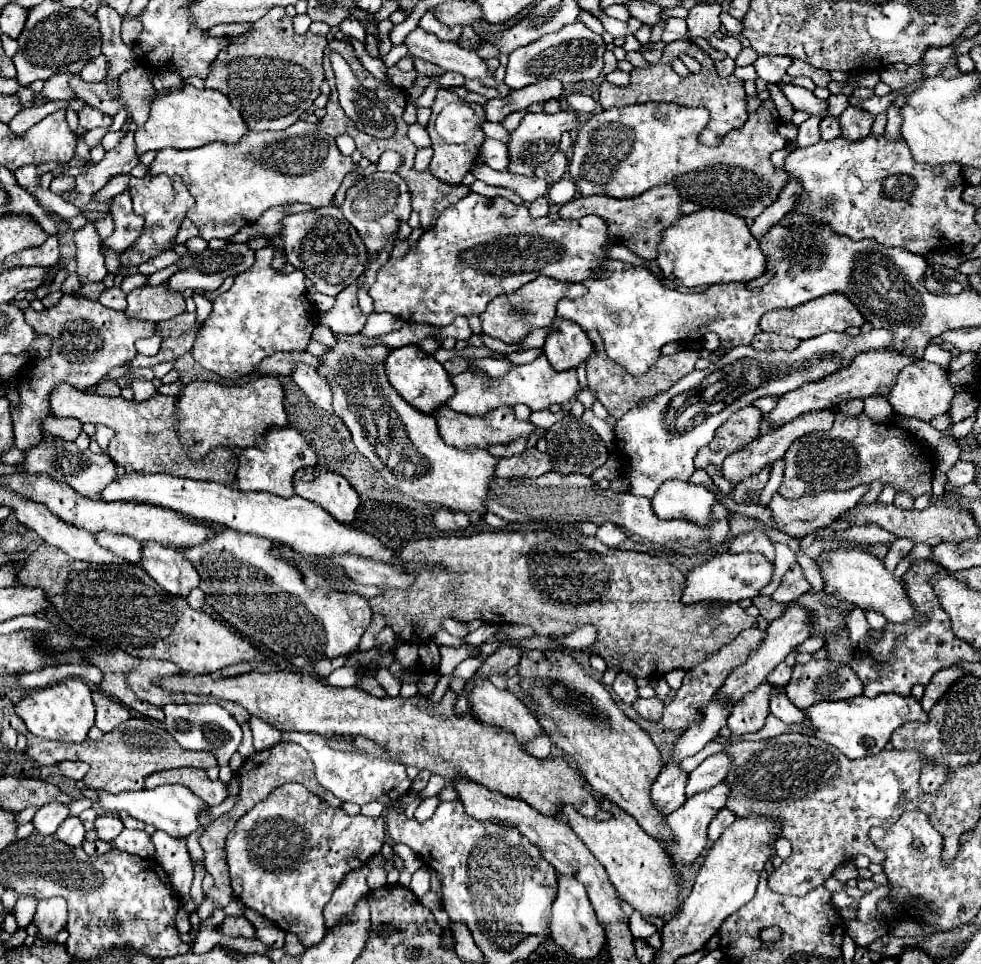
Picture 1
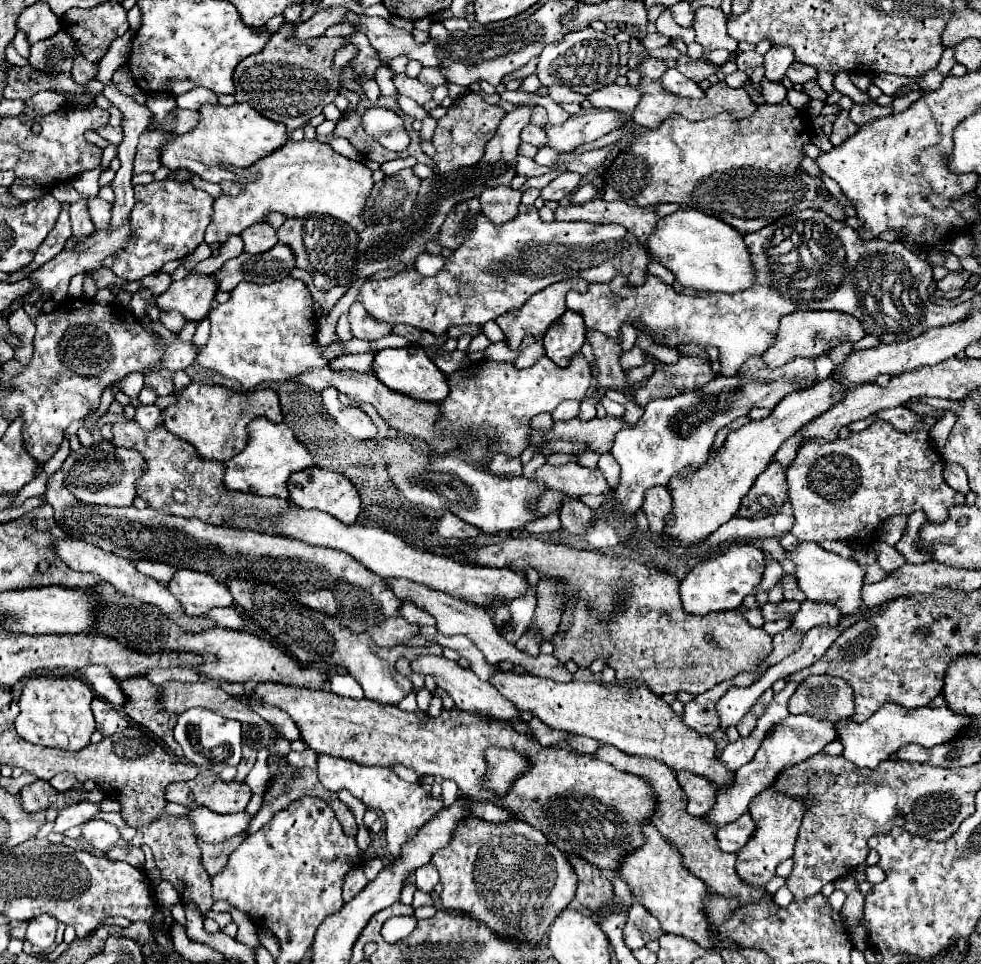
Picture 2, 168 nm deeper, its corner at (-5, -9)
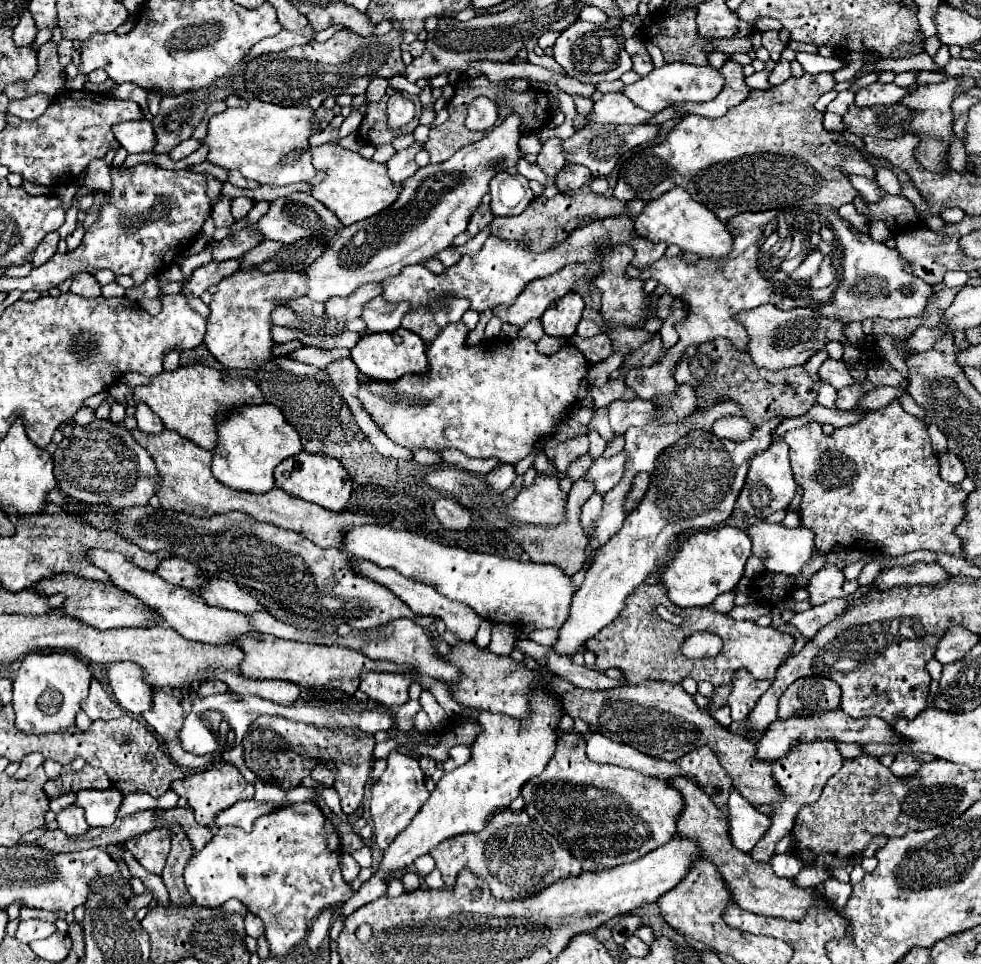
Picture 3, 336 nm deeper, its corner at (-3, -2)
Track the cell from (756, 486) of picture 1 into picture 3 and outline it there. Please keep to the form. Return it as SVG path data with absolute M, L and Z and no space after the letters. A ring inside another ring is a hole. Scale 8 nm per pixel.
M773 440L771 446L757 454L751 464L749 464L749 474L745 480L745 486L739 494L739 506L741 510L745 510L749 516L755 518L767 518L769 514L777 512L777 510L787 510L789 502L793 500L795 494L795 478L793 478L793 470L789 464L789 448L783 440Z

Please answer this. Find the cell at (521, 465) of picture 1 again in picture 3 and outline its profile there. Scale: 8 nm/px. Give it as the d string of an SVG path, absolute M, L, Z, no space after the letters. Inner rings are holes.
M623 452L611 456L611 458L599 458L593 462L593 466L589 468L587 476L589 480L593 480L595 490L599 494L609 492L615 484L619 484L619 480L623 478L623 468L627 464L627 458L623 456Z

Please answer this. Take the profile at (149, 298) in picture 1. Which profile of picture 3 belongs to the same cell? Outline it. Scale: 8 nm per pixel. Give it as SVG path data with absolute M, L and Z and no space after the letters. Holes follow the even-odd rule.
M225 260L225 262L209 262L199 266L191 280L183 284L183 294L185 296L201 296L205 290L209 290L211 284L219 284L221 278L231 276L233 272L237 272L241 266L241 260Z

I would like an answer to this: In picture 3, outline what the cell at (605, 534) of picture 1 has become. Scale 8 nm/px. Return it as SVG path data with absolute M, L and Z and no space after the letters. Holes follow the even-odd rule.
M593 494L581 508L581 526L585 530L591 528L591 524L595 522L595 518L601 514L601 506L603 506L603 496L601 494Z

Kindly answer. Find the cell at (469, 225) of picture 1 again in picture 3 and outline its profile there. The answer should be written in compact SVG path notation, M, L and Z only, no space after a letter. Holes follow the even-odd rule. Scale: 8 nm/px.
M615 216L615 218L607 218L607 220L595 220L585 228L573 230L567 236L567 240L563 240L559 246L555 246L555 248L551 248L549 252L543 252L543 254L527 252L527 248L519 246L519 242L515 244L515 242L491 236L483 244L479 254L475 254L475 258L463 256L459 264L447 268L443 274L433 274L425 266L407 266L407 268L403 268L403 272L399 272L399 276L393 276L391 280L381 282L381 286L383 286L381 296L387 302L403 302L403 300L407 300L407 302L411 302L411 308L417 310L417 308L425 306L433 298L441 298L441 296L451 294L451 296L467 298L471 302L471 310L483 312L483 310L495 308L499 304L513 304L527 282L531 282L535 278L549 276L549 274L557 272L559 268L563 268L565 264L599 260L605 254L605 248L613 246L613 244L629 244L631 248L635 248L635 256L633 256L633 266L635 268L651 266L667 250L667 244L651 244L651 240L643 240L635 232L631 218L627 218L627 216L617 218Z

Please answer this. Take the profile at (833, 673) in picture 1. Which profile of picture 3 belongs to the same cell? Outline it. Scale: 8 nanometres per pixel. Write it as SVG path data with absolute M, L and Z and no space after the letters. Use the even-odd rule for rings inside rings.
M807 676L795 680L779 698L779 718L815 716L815 712L837 710L841 704L841 688L829 678Z

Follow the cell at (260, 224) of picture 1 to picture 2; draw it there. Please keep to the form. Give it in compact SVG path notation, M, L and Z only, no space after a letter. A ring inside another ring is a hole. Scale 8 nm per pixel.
M269 223L251 225L240 236L245 243L245 251L251 255L265 253L273 245L277 245L277 229L273 229Z

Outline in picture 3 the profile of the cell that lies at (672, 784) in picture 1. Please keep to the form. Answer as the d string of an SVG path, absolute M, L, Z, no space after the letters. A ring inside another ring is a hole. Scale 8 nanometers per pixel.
M703 746L687 752L683 758L679 758L679 766L697 778L699 788L703 788L717 806L727 804L727 796L731 792L731 778L727 776L727 772L723 772L711 748Z

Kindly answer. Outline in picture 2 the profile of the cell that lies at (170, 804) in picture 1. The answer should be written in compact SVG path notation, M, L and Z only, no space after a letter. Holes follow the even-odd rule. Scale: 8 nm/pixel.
M189 807L183 817L191 823L195 839L203 843L221 843L245 831L251 821L251 815L247 813L217 815L207 807Z

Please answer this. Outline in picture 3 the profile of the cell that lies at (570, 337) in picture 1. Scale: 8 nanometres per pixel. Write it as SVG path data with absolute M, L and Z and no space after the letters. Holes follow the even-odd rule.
M577 292L565 294L561 300L551 304L545 314L541 316L543 328L547 336L561 336L571 338L575 334L575 328L583 314L583 298Z

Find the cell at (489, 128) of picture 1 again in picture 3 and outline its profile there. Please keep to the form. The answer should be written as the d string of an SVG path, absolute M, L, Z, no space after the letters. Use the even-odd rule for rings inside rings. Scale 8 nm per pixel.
M535 134L521 136L519 146L521 146L521 150L523 150L525 154L535 154L535 156L537 156L537 154L541 152L541 144L539 144L539 140L537 140L537 136L535 136Z

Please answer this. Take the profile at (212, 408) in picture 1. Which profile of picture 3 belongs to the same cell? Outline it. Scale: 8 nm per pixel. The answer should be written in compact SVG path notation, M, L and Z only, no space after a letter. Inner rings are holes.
M179 366L173 372L163 370L159 376L153 376L149 384L137 386L133 390L133 400L145 402L163 420L167 430L175 430L177 434L181 434L183 438L195 442L197 446L201 446L205 450L213 450L215 444L217 444L217 426L215 424L217 424L217 414L219 412L223 412L225 408L229 410L229 408L237 408L237 406L243 406L243 404L263 404L265 402L253 380L233 378L225 372L219 372L219 370L209 368L209 366Z

